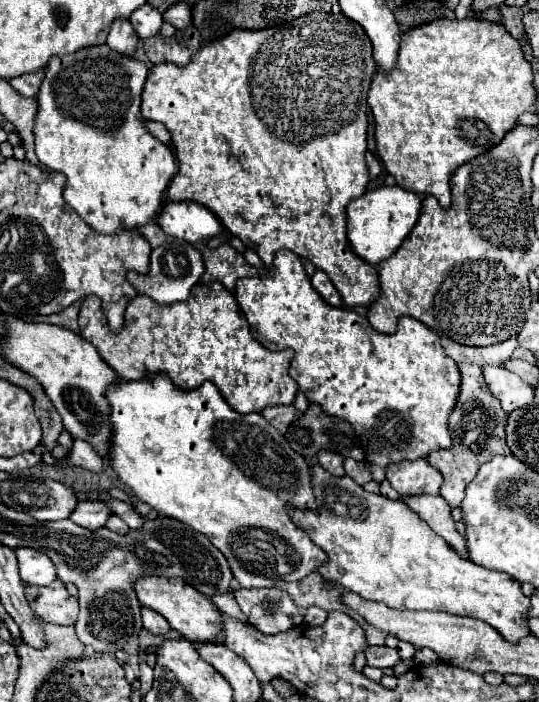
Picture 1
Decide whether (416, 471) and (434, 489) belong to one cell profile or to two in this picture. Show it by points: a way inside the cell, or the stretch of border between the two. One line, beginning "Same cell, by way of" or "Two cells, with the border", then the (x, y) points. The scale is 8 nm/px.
Same cell, by way of (431, 474)

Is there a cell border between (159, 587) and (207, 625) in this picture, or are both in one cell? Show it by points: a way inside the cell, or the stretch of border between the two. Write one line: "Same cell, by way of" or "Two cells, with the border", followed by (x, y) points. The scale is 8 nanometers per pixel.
Same cell, by way of (174, 593)

